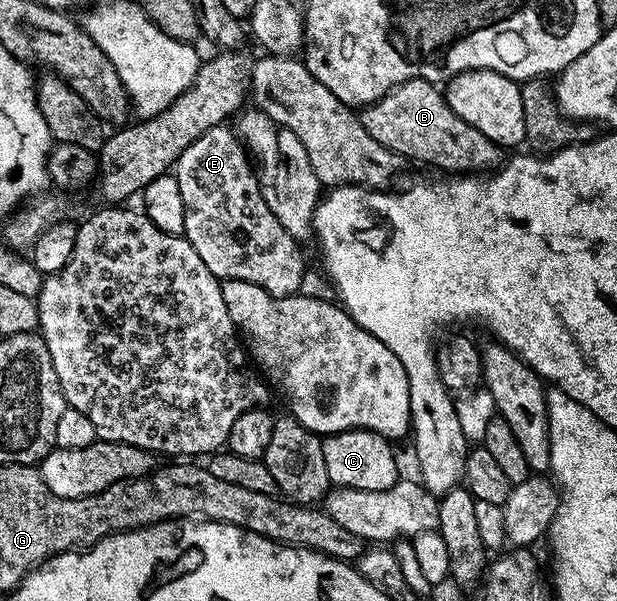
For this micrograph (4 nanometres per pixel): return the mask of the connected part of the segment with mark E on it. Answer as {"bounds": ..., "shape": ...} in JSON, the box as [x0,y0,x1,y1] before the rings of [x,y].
{"bounds":[175,123,305,294],"shape":[[[228,123],[216,124],[211,130],[207,130],[199,138],[195,138],[195,142],[191,142],[191,146],[183,149],[175,161],[175,175],[179,182],[179,194],[183,194],[183,206],[185,207],[185,230],[183,235],[186,240],[191,242],[191,246],[195,246],[195,250],[199,254],[199,258],[203,258],[207,270],[211,270],[214,276],[218,278],[232,278],[258,284],[274,294],[293,294],[300,289],[297,287],[300,286],[301,279],[305,276],[305,256],[301,253],[302,245],[279,224],[275,215],[271,214],[270,207],[267,206],[267,202],[264,201],[261,193],[260,182],[257,180],[254,165],[251,163],[251,156],[242,143],[240,136]]]}

